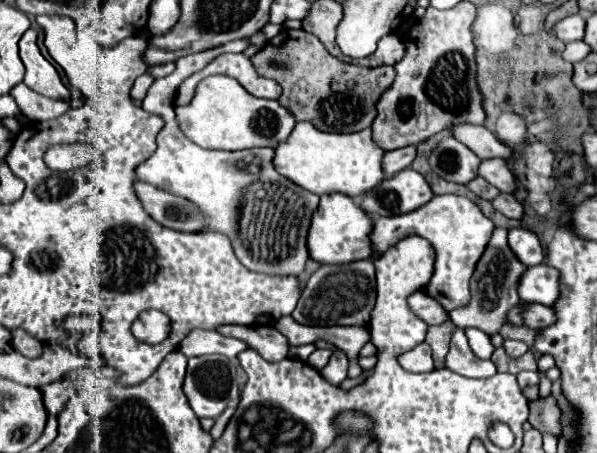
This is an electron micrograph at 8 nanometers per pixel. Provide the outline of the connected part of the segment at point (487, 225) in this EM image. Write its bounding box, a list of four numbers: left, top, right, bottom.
[371,194,495,312]

